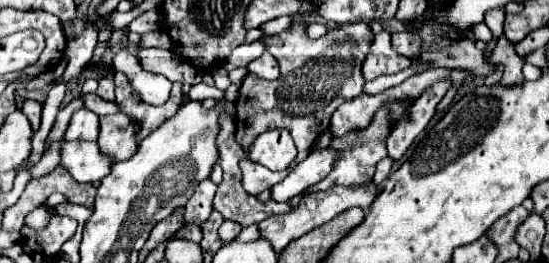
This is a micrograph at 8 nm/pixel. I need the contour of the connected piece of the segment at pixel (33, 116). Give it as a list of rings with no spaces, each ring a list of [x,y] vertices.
[[[25,100],[21,106],[21,112],[31,120],[33,132],[39,130],[39,120],[41,120],[41,104],[35,100]]]

